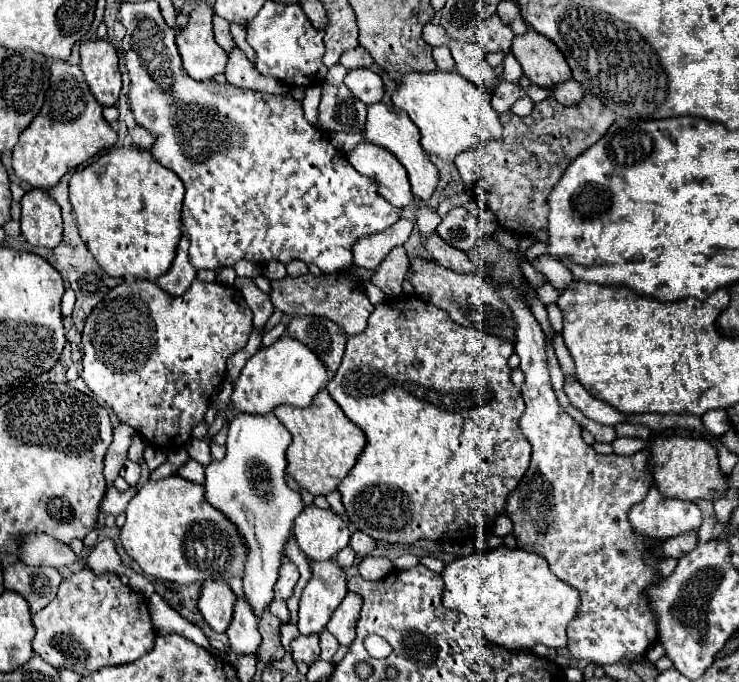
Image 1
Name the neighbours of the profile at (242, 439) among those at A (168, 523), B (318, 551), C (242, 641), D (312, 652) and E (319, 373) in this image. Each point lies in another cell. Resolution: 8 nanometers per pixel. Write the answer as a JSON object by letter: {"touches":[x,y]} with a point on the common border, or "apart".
{"A":{"touches":[233,523]},"B":{"touches":[295,519]},"C":{"touches":[251,608]},"D":"apart","E":{"touches":[254,414]}}

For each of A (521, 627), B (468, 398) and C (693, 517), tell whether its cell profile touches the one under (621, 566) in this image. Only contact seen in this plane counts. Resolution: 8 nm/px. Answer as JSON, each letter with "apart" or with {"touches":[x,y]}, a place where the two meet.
{"A":{"touches":[559,579]},"B":{"touches":[530,450]},"C":{"touches":[630,523]}}

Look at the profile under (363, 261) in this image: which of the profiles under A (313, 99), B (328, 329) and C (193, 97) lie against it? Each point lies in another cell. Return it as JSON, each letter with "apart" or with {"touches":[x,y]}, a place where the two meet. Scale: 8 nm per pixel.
{"A":"apart","B":"apart","C":{"touches":[369,234]}}

